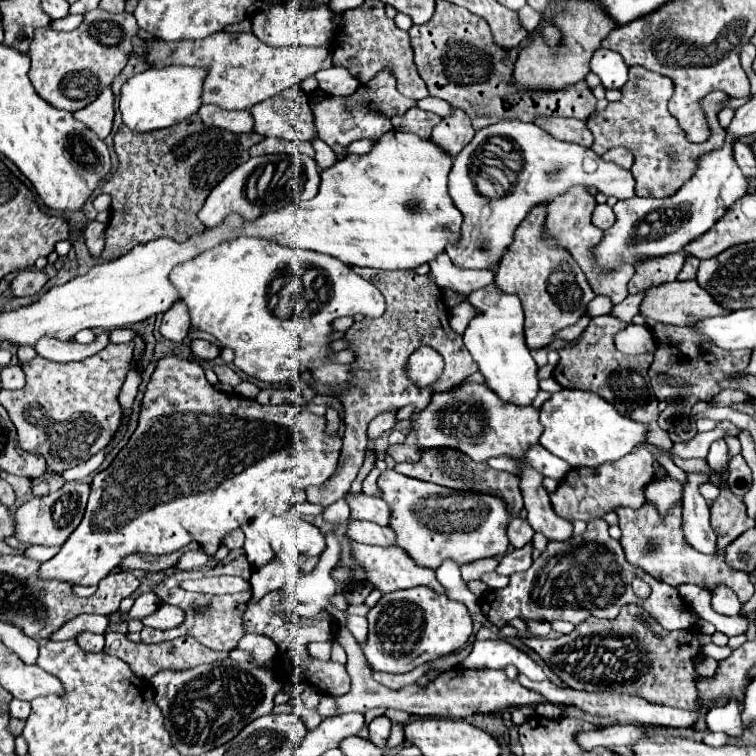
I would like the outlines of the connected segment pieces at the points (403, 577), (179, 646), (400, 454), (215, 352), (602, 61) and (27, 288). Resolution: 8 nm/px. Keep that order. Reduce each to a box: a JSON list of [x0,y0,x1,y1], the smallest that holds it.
[[349,541,445,593],[105,633,229,679],[385,445,419,463],[191,339,219,361],[591,49,629,89],[11,269,47,297]]

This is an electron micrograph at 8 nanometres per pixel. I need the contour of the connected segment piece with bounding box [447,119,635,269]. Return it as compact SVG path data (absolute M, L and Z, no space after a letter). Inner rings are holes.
M501 119L501 123L493 123L493 127L483 127L481 131L475 133L473 141L469 141L465 149L455 157L453 169L449 173L449 195L455 207L463 213L465 221L463 221L463 243L447 247L447 255L457 267L487 269L489 265L493 265L503 257L503 253L513 241L513 231L535 205L549 203L557 195L563 195L575 185L595 187L605 195L615 195L617 199L629 199L635 195L635 179L631 171L621 169L615 163L603 161L589 147L553 139L553 135L549 135L535 123L521 123L519 119ZM493 135L501 135L507 141L505 153L509 153L509 163L523 163L521 175L517 175L513 191L509 195L503 195L501 199L489 199L481 195L477 191L477 185L469 177L469 161L473 153L479 147L487 145L487 141Z

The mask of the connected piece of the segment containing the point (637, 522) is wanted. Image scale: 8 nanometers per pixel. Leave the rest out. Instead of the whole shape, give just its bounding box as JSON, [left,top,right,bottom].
[615,503,753,603]

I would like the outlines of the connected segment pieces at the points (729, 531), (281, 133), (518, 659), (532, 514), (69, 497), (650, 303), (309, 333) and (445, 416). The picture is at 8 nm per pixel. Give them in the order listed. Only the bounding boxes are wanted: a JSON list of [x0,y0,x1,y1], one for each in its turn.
[[711,491,755,551],[249,87,317,141],[459,639,545,681],[521,463,573,541],[13,483,89,545],[639,281,729,325],[169,237,385,393],[413,383,543,461]]

